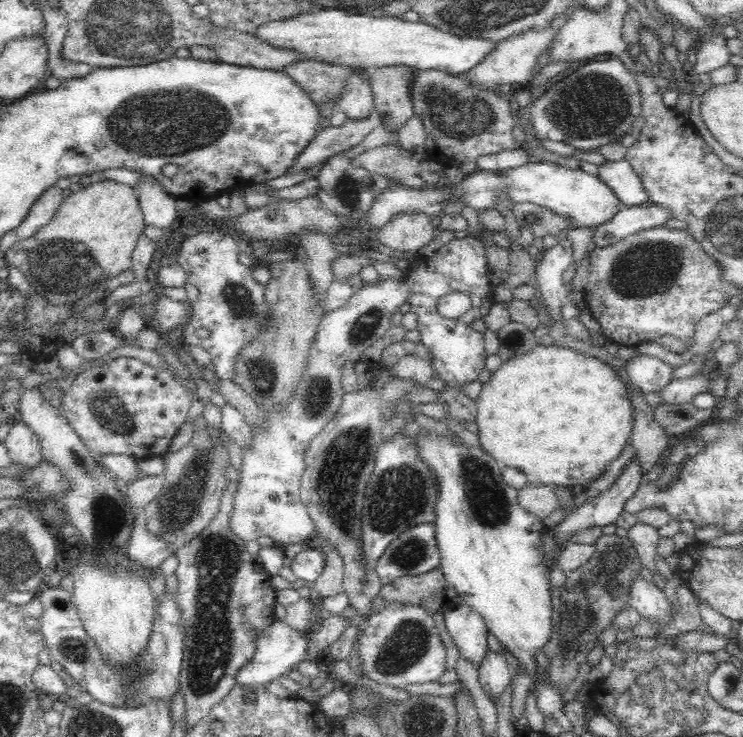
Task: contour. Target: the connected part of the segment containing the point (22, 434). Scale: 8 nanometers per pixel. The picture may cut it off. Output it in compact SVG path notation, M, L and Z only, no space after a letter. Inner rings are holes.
M13 420L10 432L2 442L5 443L8 456L14 464L32 469L42 462L43 456L38 437L24 421Z

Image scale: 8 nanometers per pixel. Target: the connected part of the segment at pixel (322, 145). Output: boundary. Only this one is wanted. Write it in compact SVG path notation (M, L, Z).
M374 111L364 118L347 119L341 126L333 127L329 124L312 138L287 174L294 174L298 170L310 170L328 158L361 144L371 130L382 125L382 120L384 115Z

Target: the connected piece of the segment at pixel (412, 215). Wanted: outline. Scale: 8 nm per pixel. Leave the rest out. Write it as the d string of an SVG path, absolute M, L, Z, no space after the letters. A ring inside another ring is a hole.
M406 211L394 215L377 232L381 244L401 252L418 253L418 250L435 238L436 229L426 213Z

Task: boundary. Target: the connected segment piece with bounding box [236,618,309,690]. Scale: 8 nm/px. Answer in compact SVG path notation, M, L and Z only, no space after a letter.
M274 619L265 629L264 636L257 640L254 657L238 670L236 684L242 685L242 688L246 690L251 690L254 685L265 685L286 676L299 662L304 661L308 633L309 630L294 629L292 625L286 623L285 619Z

